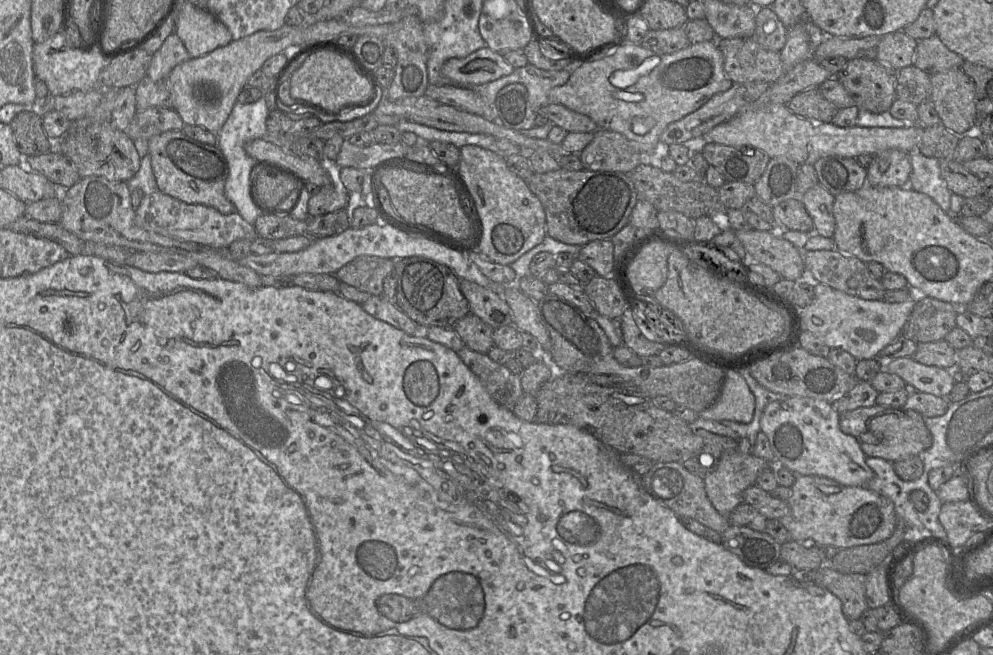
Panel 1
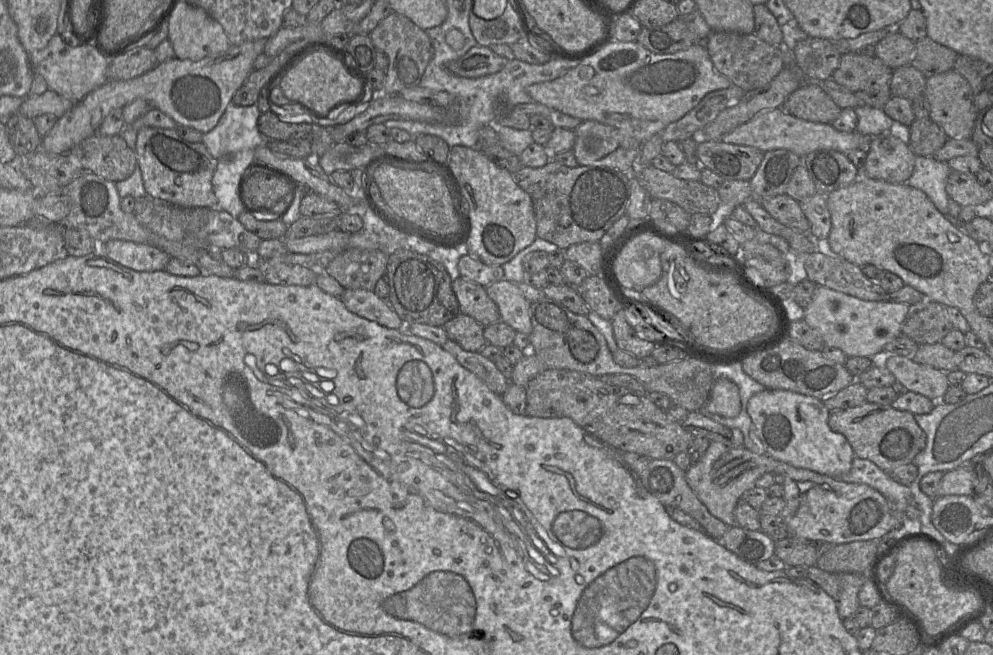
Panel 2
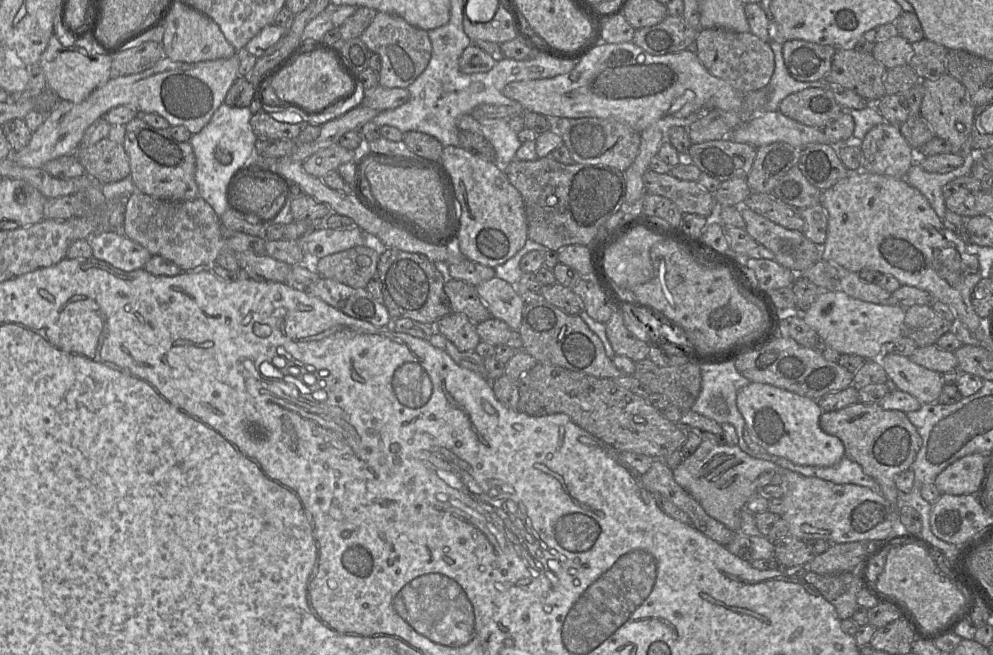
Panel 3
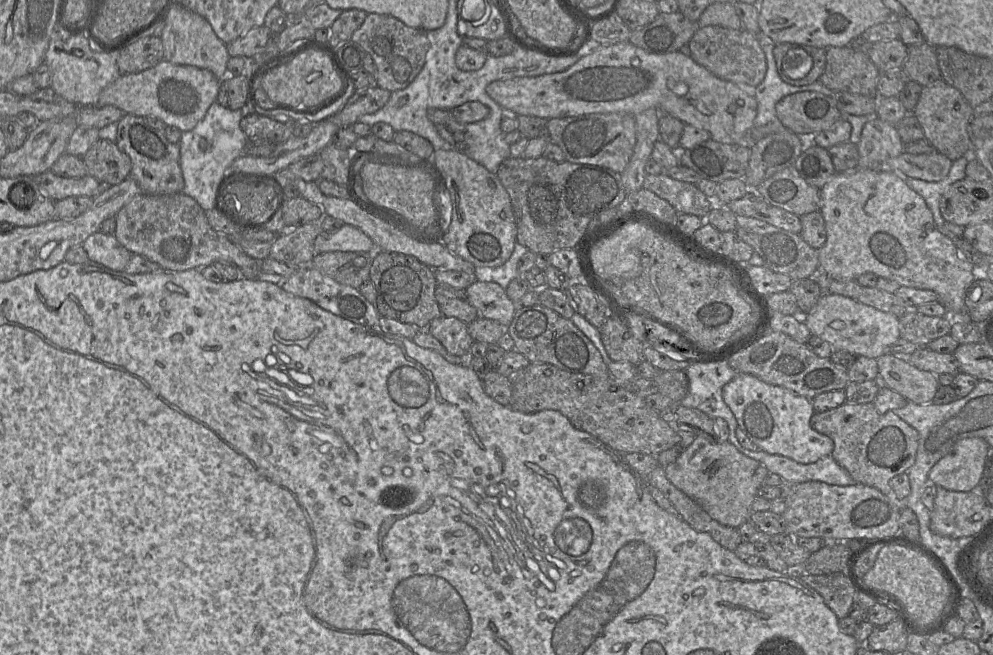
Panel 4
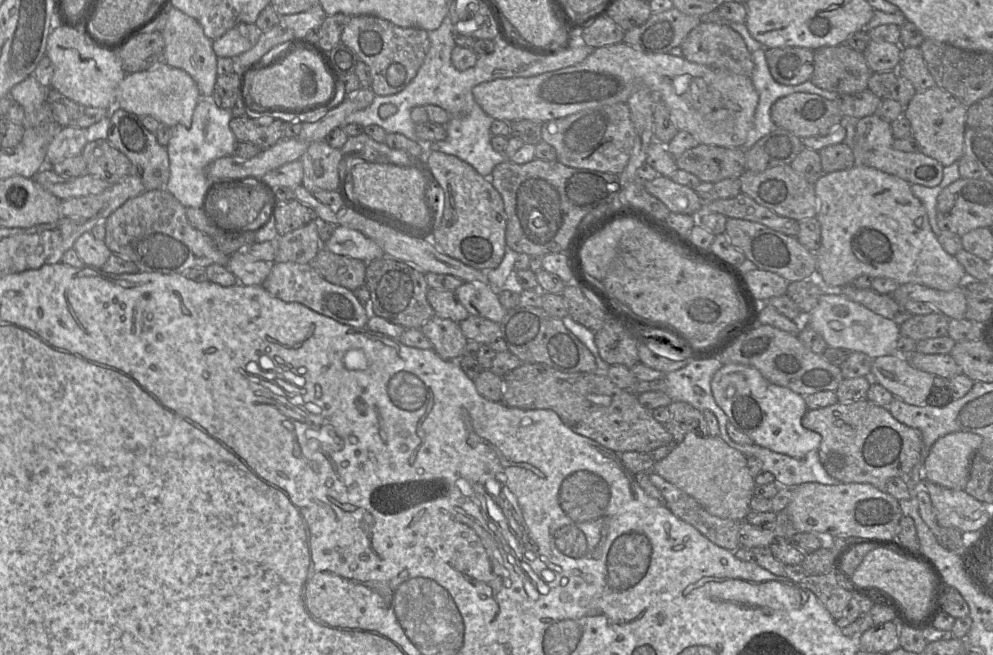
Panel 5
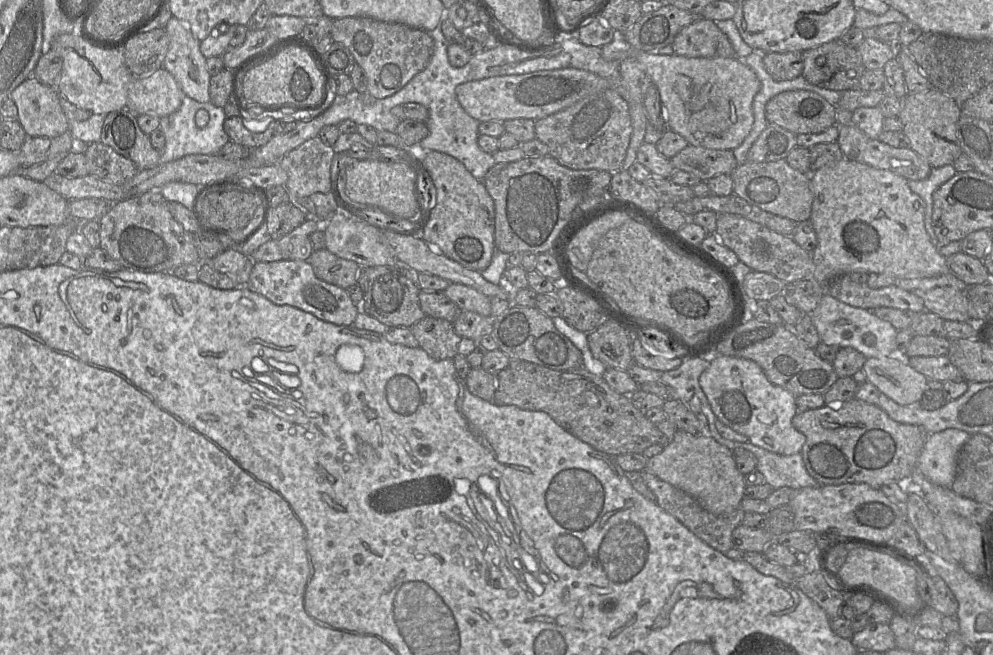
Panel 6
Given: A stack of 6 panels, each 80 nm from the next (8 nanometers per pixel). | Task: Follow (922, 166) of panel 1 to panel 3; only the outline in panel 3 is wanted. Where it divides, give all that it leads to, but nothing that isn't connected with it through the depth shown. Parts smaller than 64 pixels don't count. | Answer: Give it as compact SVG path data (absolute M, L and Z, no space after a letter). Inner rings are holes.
M975 150L966 151L963 157L964 161L961 166L943 174L927 172L919 163L914 162L904 178L908 184L917 188L927 198L942 222L947 211L943 197L943 188L947 183L956 178L970 175L971 167L977 160L977 152Z

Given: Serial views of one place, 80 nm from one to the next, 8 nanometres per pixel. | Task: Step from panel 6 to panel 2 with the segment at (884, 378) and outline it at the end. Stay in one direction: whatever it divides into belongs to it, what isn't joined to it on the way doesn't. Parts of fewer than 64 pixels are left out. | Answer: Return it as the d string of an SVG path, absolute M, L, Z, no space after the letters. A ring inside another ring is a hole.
M886 355L882 364L895 376L894 387L899 395L911 391L940 401L950 386L946 372L928 364L916 363L906 356Z

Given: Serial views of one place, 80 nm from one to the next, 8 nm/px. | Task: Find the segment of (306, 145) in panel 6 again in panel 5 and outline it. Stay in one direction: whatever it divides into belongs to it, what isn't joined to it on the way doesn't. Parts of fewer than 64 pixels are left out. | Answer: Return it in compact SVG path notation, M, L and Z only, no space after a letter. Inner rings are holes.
M325 140L310 143L299 159L303 166L301 185L311 193L318 189L339 190L339 164L343 157L340 149L331 147Z

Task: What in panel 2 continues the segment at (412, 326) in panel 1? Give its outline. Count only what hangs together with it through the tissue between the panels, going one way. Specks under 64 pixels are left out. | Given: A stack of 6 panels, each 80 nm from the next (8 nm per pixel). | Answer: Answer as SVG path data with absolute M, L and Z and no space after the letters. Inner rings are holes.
M346 289L340 297L346 308L367 320L386 328L403 330L405 322L384 300L373 291L364 289Z

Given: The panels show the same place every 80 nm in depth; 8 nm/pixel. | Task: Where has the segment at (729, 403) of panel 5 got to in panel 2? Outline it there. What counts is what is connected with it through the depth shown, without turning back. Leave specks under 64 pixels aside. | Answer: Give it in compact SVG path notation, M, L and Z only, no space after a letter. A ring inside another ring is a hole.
M765 389L749 399L747 412L767 455L832 478L850 471L854 451L844 435L829 427L830 411L822 400L789 390Z

